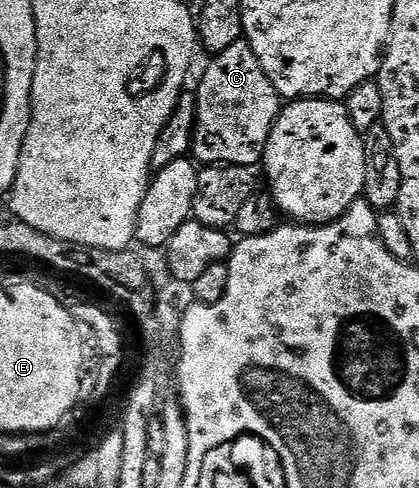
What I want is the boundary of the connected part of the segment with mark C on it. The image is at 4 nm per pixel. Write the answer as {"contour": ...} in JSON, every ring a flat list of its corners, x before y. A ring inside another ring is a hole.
{"contour":[[247,40,234,42,234,46,215,53,209,60,212,61,200,85,194,88,196,129,192,135,191,155,204,166,237,164,252,168,259,165,274,122,280,116,282,97,274,90,270,78,266,78]]}

